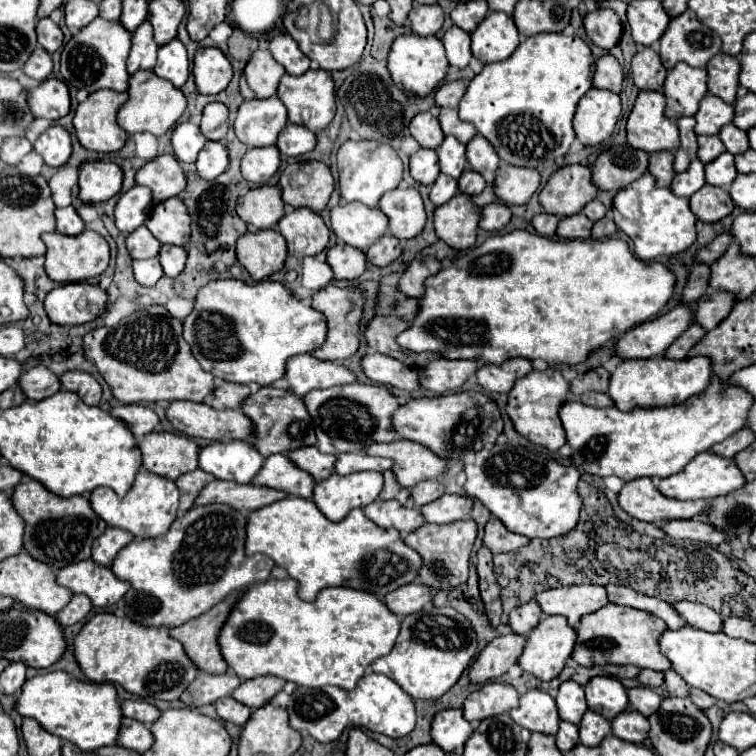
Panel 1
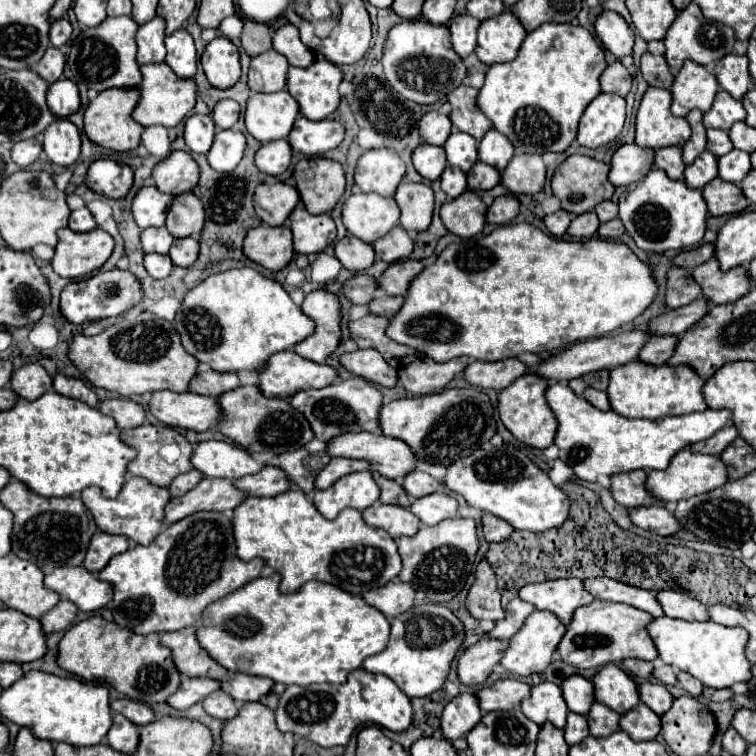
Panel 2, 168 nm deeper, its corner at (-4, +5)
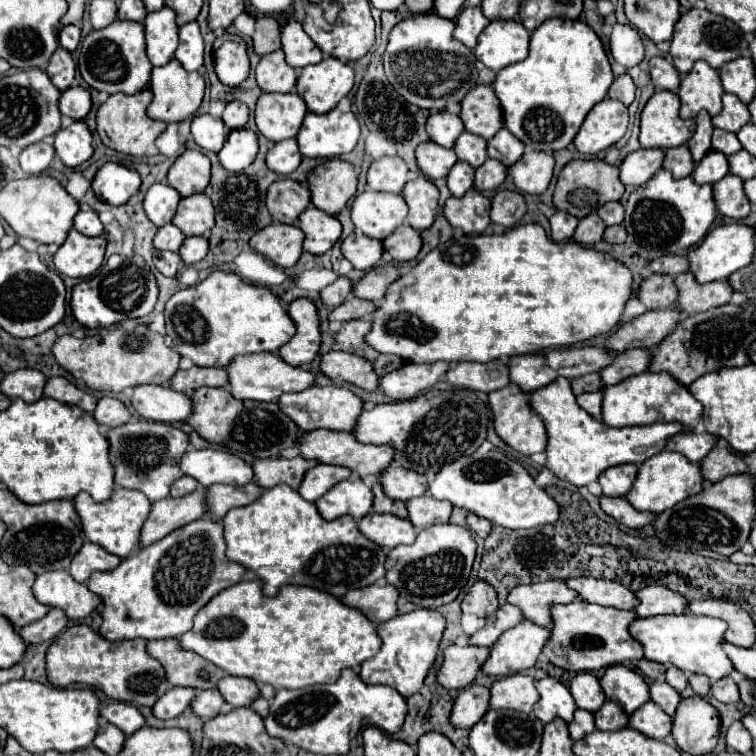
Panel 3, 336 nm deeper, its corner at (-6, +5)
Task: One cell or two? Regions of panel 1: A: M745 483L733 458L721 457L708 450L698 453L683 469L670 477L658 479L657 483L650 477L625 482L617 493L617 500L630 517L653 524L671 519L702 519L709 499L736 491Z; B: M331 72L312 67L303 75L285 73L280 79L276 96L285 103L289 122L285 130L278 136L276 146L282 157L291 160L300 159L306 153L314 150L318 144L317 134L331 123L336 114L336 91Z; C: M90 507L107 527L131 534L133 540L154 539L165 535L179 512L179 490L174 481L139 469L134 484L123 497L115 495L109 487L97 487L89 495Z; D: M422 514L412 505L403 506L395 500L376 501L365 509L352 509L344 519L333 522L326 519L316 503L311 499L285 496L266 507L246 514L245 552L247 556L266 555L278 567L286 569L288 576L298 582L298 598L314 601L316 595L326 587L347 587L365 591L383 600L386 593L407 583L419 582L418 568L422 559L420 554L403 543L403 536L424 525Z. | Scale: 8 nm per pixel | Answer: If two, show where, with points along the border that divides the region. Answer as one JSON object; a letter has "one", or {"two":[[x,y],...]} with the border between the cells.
{"A":{"two":[[656,483],[656,487],[670,498],[677,500],[704,498],[708,500]]},"B":{"two":[[289,122],[304,124],[316,134]]},"C":"one","D":{"two":[[363,510],[362,512],[371,521],[384,528],[394,528],[402,536]]}}

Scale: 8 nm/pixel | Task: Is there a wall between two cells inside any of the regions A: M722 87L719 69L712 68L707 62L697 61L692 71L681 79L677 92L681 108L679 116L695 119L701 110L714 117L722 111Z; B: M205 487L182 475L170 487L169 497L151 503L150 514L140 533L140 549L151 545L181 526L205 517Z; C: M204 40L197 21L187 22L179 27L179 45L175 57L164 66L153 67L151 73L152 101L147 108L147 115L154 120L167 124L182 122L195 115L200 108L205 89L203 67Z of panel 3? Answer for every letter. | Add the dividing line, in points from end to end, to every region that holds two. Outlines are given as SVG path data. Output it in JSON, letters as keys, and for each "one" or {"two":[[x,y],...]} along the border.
{"A":"one","B":{"two":[[199,485],[195,490],[182,496],[169,497]]},"C":{"two":[[175,56],[186,69],[192,71],[201,70]]}}

